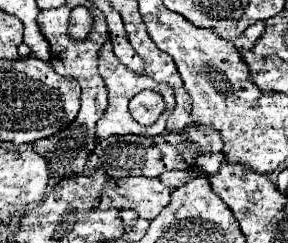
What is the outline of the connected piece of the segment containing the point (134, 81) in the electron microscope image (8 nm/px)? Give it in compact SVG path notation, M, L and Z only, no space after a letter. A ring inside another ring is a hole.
M106 42L104 48L100 50L98 68L100 68L100 74L102 74L102 78L104 78L104 82L106 82L106 88L108 88L108 108L106 108L104 116L98 120L98 124L96 124L96 136L98 136L98 138L108 138L108 136L126 134L136 134L138 136L158 136L162 134L166 128L167 120L176 105L172 88L166 84L154 82L154 80L152 80L150 76L146 76L146 74L144 74L144 76L138 76L138 72L130 72L130 68L126 68L126 66L114 56L110 42ZM148 88L160 90L166 102L166 112L164 112L164 116L162 116L154 126L144 128L144 126L140 126L140 124L136 124L136 122L132 120L132 116L130 116L130 112L128 112L128 102L130 102L130 98L136 96L140 90L148 90Z

